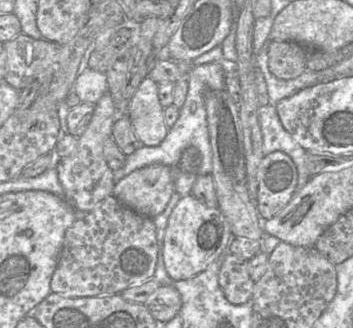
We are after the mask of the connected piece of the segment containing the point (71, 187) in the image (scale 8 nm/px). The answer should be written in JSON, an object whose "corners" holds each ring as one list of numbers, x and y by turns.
{"corners":[[108,91,94,105,88,127,77,137,78,143,75,151,69,156,55,160,58,178,63,188,63,197,75,211,89,212,99,201,112,195,115,185,113,171,104,159,103,146,108,138,112,138,112,127,117,116,118,110]]}

